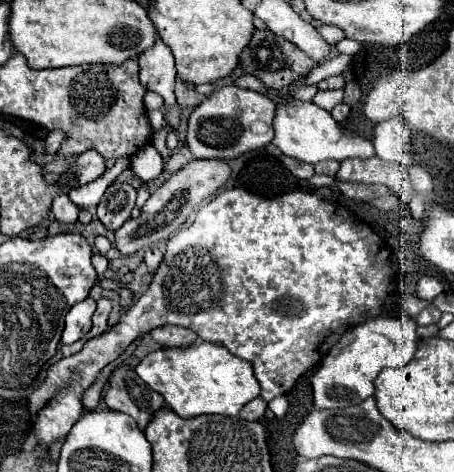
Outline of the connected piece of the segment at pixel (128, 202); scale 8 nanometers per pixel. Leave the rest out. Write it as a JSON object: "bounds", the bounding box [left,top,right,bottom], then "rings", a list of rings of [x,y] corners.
{"bounds":[98,182,136,230],"rings":[[[114,182],[106,188],[100,204],[98,204],[98,218],[100,222],[110,228],[118,230],[128,218],[136,202],[136,188],[126,182]]]}

